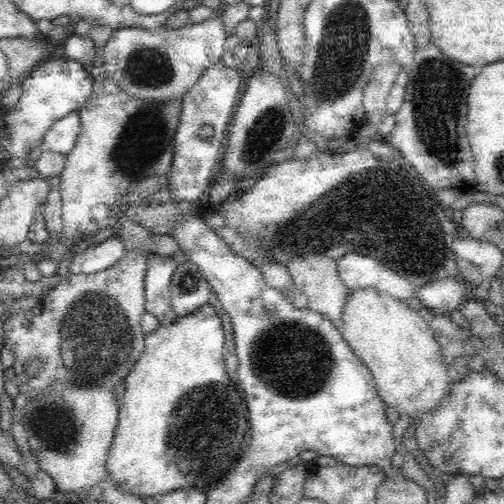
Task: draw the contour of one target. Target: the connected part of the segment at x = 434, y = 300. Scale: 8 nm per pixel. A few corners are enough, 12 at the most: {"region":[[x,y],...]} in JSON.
{"region":[[454,278],[416,288],[424,312],[448,315],[469,296],[469,286]]}

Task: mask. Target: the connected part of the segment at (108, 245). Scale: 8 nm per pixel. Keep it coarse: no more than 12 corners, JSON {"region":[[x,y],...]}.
{"region":[[109,237],[74,253],[72,274],[94,274],[126,252],[123,242]]}

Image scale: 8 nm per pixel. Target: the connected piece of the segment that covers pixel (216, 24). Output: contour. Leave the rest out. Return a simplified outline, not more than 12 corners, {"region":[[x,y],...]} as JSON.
{"region":[[218,16],[178,31],[120,28],[66,57],[134,97],[182,100],[221,61]]}

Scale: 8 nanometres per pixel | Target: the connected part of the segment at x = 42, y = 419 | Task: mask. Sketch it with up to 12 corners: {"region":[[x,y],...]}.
{"region":[[52,382],[26,438],[59,490],[109,477],[114,390]]}

